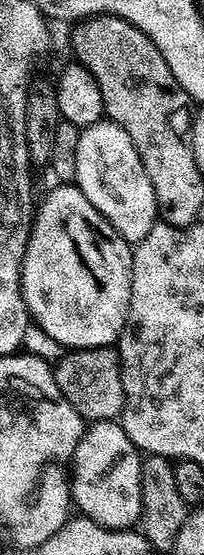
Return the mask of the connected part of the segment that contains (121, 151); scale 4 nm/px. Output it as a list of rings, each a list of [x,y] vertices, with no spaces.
[[[104,121],[80,130],[77,141],[77,173],[73,183],[81,189],[81,193],[85,193],[85,197],[89,197],[89,205],[93,205],[93,209],[97,209],[97,213],[101,213],[105,221],[109,221],[109,225],[121,233],[125,242],[132,245],[139,243],[148,236],[149,229],[153,229],[159,214],[153,181],[149,181],[149,173],[145,173],[145,165],[141,165],[141,157],[137,157],[137,149],[121,125]]]

